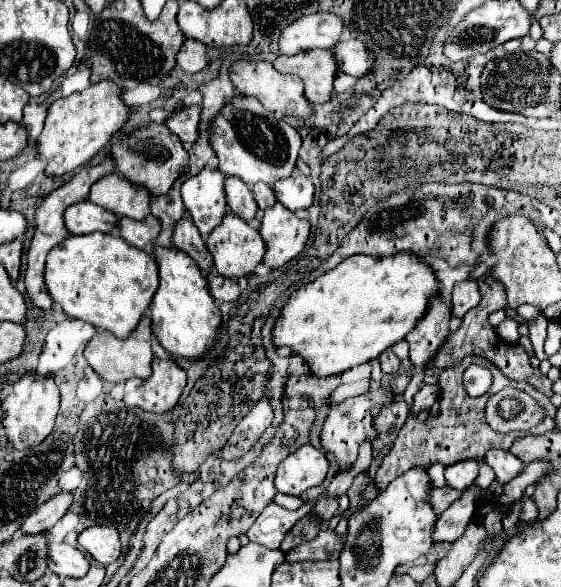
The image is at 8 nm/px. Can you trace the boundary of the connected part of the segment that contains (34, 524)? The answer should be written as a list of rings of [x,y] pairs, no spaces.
[[[59,493],[47,503],[43,503],[39,509],[35,509],[23,523],[21,523],[21,533],[25,535],[35,535],[35,533],[45,533],[49,531],[69,509],[73,497],[69,493]]]

